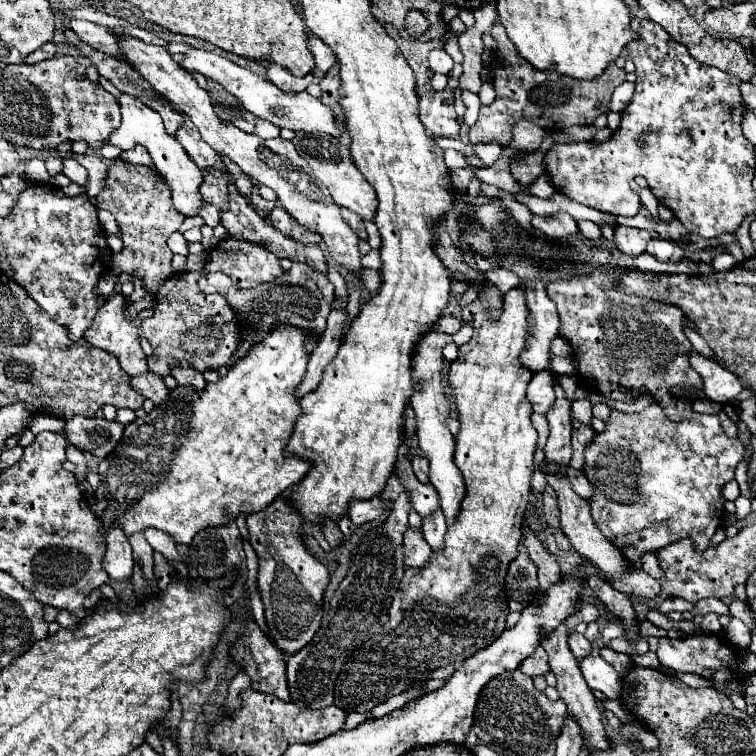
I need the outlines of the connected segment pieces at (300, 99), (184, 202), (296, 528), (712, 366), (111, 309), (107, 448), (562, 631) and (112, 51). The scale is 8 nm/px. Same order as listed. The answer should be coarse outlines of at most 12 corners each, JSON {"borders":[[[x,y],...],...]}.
{"borders":[[[192,49],[182,67],[196,69],[240,99],[256,117],[302,133],[342,129],[332,109],[218,53]],[[120,95],[122,123],[110,143],[144,145],[172,189],[174,207],[204,207],[202,171],[168,135],[160,115]],[[288,499],[248,515],[276,647],[320,629],[330,583]],[[690,353],[690,363],[704,377],[702,391],[726,405],[742,391],[734,373],[716,361]],[[112,295],[84,339],[120,361],[128,377],[148,371],[128,299]],[[72,417],[66,437],[94,457],[118,445],[124,425]],[[562,623],[542,647],[560,699],[590,749],[608,749],[600,703],[572,657]],[[72,19],[80,41],[96,51],[124,59],[120,37],[96,23]]]}

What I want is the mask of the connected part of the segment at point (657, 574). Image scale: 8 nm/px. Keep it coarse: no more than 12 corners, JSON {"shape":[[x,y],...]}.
{"shape":[[656,555],[642,557],[642,571],[654,579],[664,577]]}

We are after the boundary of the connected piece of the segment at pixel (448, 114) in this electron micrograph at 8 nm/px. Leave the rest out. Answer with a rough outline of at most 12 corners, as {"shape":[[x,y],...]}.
{"shape":[[454,93],[420,95],[420,121],[434,137],[456,137]]}

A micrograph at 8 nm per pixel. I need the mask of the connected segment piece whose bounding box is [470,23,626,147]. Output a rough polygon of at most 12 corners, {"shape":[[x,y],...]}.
{"shape":[[496,23],[500,97],[480,109],[470,143],[512,141],[528,119],[558,131],[592,125],[626,81],[614,63],[596,81],[538,71]]}

